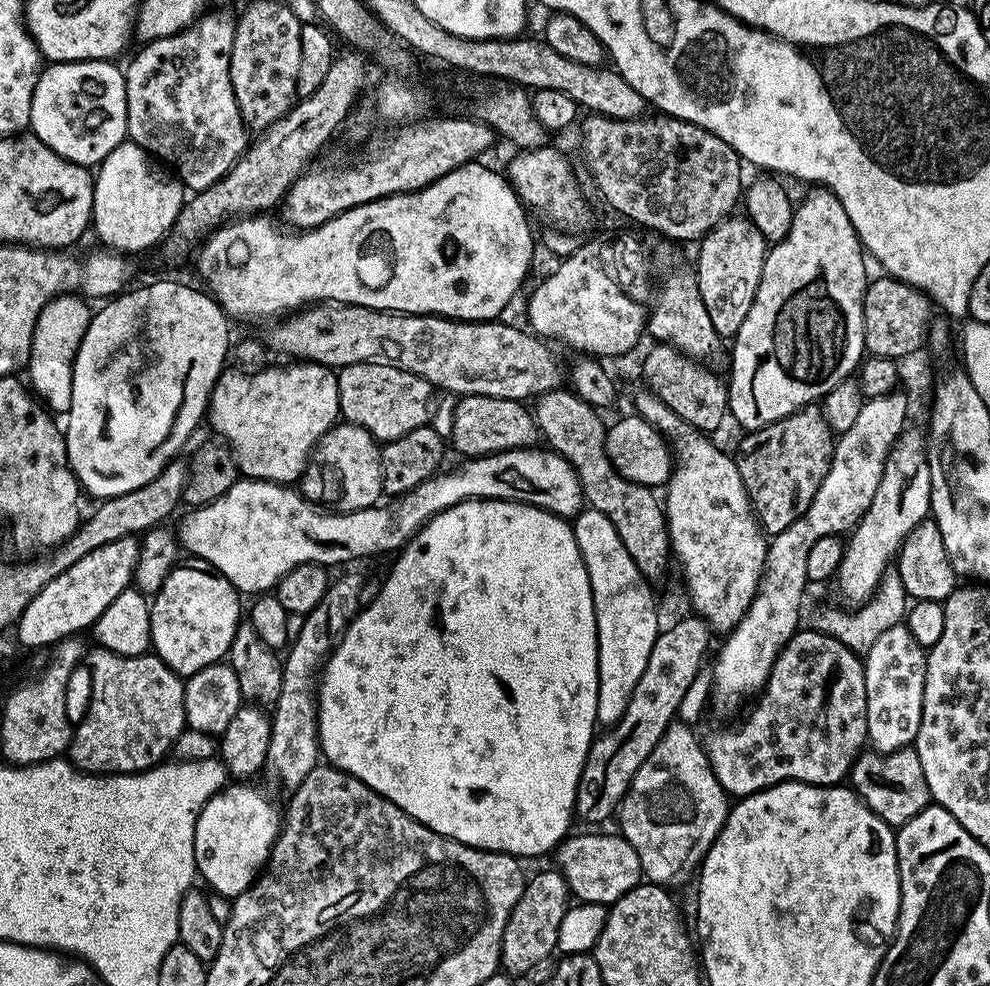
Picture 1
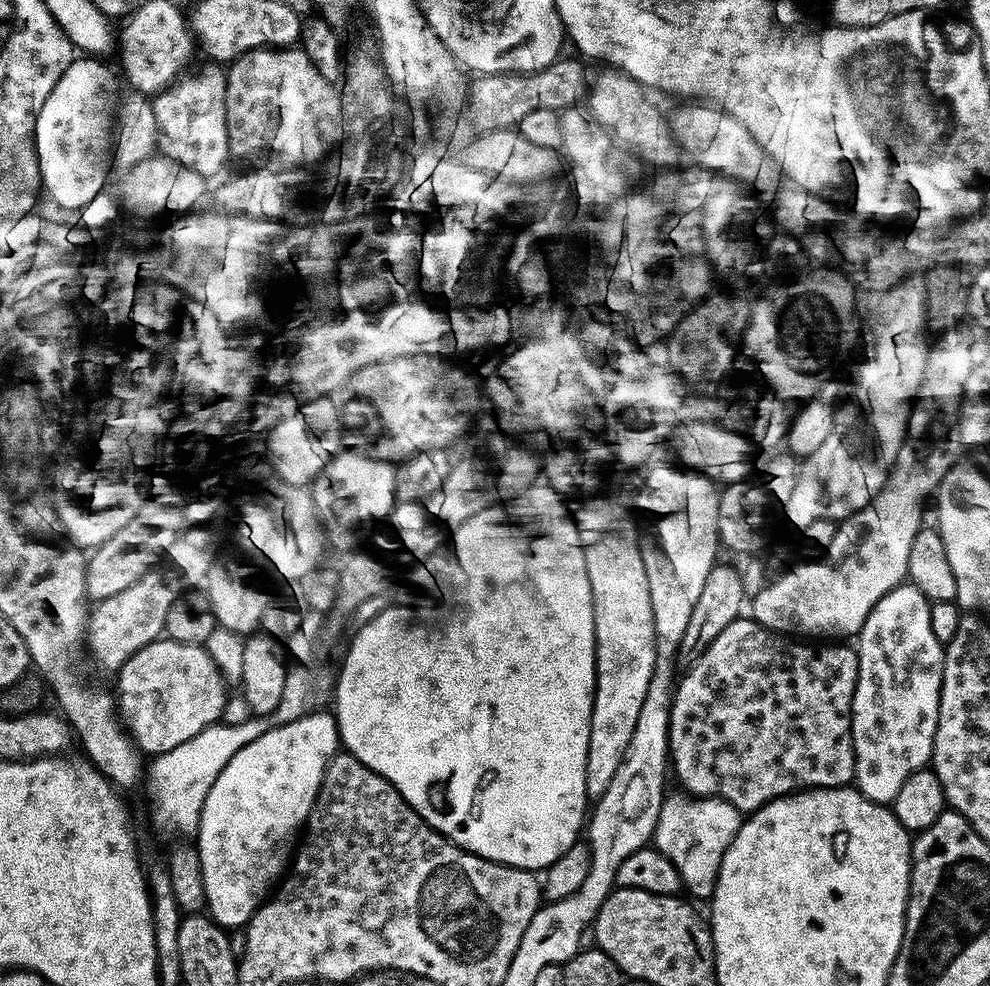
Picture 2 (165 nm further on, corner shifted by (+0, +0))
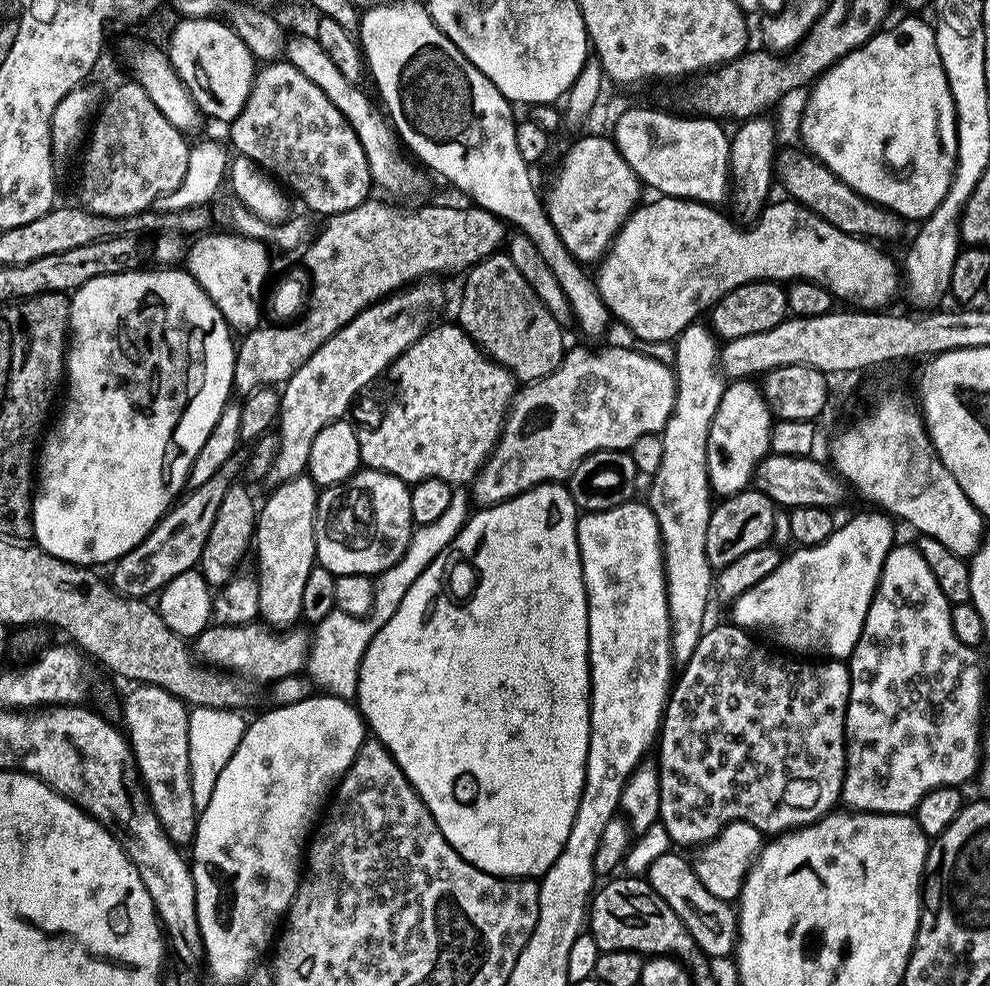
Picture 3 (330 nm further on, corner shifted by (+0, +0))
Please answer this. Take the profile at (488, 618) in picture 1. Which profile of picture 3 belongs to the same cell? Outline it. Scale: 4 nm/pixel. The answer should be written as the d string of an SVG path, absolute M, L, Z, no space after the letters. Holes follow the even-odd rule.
M553 482L550 484L540 484L537 488L526 490L514 498L504 500L501 504L481 507L469 515L468 521L464 524L464 529L453 538L448 544L448 548L418 574L414 581L414 586L406 590L406 598L402 598L402 603L398 605L398 610L394 610L394 615L390 617L390 622L374 634L370 646L366 646L366 654L362 658L362 666L358 674L358 690L354 697L354 703L360 709L361 716L367 731L377 740L381 740L390 750L394 762L406 774L406 778L414 786L414 790L422 798L422 802L430 810L434 822L438 822L438 830L454 846L454 850L466 862L475 864L478 870L489 872L495 876L507 876L509 878L540 878L548 871L548 867L562 854L562 846L566 846L566 838L570 834L570 826L576 817L580 795L584 789L584 775L586 774L586 762L588 761L588 743L590 742L590 710L592 709L591 695L592 683L590 682L590 670L588 669L588 595L584 589L584 575L582 574L582 562L580 561L580 547L576 537L576 521L578 519L578 509L573 502L572 496L568 493L567 487L563 483Z

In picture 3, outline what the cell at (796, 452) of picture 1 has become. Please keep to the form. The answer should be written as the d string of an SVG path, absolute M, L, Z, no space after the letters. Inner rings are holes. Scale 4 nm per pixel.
M755 490L735 492L733 496L723 497L713 507L710 514L710 526L706 526L706 558L713 570L730 566L742 554L749 550L758 550L758 546L769 543L776 528L777 505L766 494Z

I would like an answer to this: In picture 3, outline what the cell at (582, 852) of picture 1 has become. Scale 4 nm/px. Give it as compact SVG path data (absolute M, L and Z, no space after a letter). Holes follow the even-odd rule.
M669 850L662 854L662 858L657 858L651 864L646 873L648 884L682 918L682 922L690 930L694 942L704 951L705 956L715 958L715 956L733 955L736 938L738 935L738 912L729 901L722 898L714 898L706 886L702 886L702 878L692 869L692 861L687 855L676 850Z

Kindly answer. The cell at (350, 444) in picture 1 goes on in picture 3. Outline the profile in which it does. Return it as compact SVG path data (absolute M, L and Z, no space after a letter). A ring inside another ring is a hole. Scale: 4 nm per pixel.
M361 467L350 479L332 484L316 497L316 562L336 577L342 574L379 576L406 554L413 531L409 485L385 472Z

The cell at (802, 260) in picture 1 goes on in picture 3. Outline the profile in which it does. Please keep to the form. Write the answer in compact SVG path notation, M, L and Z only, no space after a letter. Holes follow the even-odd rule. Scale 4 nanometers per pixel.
M751 379L731 381L724 389L722 402L718 402L718 410L710 426L710 438L706 442L706 470L712 491L720 498L745 491L753 483L757 466L765 456L769 455L772 446L774 415L764 400L763 391L752 384L755 383Z

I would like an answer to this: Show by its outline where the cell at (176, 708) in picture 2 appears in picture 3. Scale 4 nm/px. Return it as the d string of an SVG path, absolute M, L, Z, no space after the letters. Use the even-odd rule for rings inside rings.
M213 623L204 629L194 640L194 651L203 663L213 668L235 670L243 674L247 679L260 686L271 685L273 681L286 678L287 676L299 676L305 671L308 663L309 633L303 632L303 627L293 626L280 630L273 630L263 623L251 624L218 624Z

